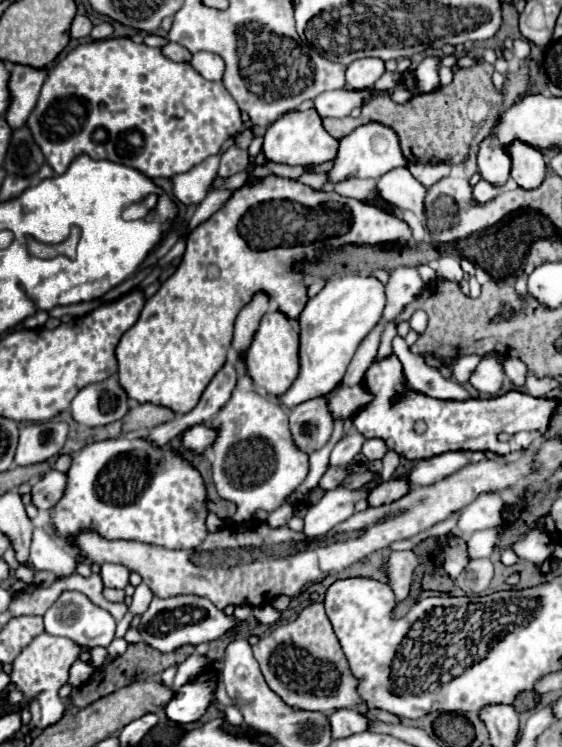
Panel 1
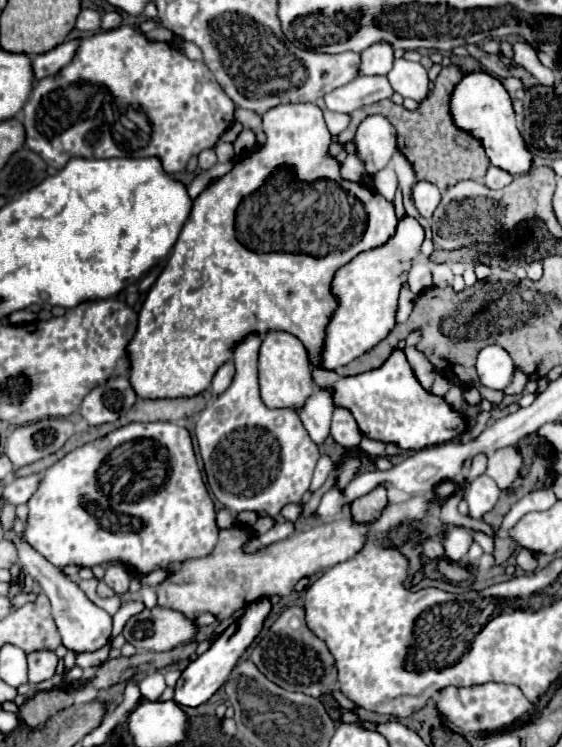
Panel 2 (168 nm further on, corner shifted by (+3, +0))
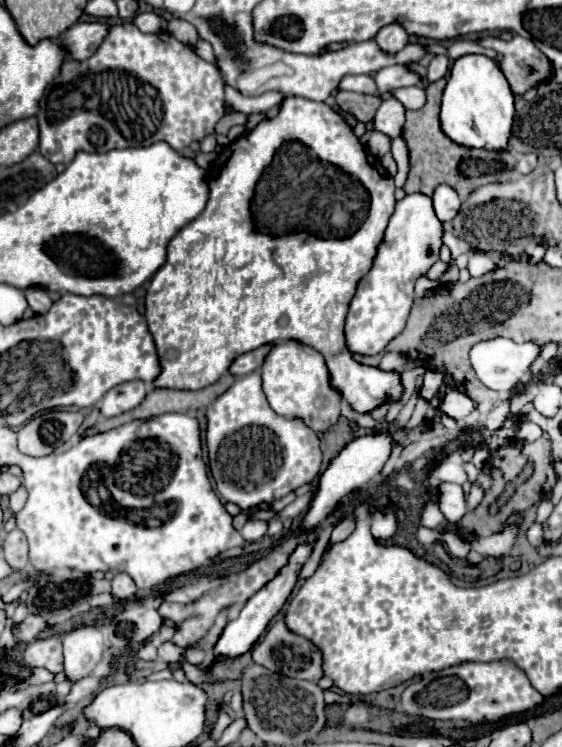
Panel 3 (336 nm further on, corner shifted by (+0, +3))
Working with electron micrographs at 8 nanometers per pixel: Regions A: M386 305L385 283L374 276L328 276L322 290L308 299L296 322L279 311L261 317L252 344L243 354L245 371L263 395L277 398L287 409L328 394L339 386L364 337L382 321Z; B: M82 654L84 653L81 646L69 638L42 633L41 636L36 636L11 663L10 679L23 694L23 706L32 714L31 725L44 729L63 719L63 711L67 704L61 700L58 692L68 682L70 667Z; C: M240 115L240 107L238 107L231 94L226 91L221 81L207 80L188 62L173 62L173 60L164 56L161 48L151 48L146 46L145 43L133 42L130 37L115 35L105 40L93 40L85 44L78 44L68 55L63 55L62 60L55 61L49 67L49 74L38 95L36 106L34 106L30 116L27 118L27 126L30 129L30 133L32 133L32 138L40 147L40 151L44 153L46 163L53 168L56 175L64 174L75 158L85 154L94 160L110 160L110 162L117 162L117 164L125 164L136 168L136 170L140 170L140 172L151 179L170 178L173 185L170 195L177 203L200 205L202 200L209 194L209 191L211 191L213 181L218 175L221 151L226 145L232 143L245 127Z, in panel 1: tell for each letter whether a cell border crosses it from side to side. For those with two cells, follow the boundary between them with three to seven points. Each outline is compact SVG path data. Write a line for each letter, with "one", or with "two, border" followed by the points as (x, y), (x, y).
A: two, border (296, 322), (298, 328), (297, 354), (299, 356), (299, 371), (287, 390), (276, 397)
B: one
C: two, border (219, 153), (208, 155), (186, 171), (177, 173), (170, 178)

